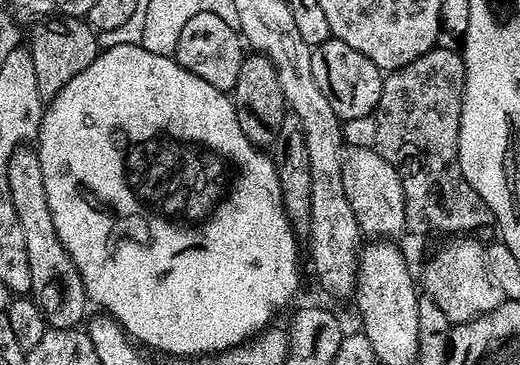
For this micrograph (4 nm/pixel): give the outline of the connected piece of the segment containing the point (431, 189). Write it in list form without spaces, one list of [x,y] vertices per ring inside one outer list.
[[[437,47],[426,51],[414,63],[401,69],[391,70],[384,78],[382,95],[376,104],[376,152],[386,159],[386,163],[395,165],[400,171],[402,191],[406,203],[406,229],[412,233],[448,233],[444,235],[472,235],[475,229],[484,229],[493,224],[492,212],[486,203],[466,183],[462,167],[458,163],[458,131],[462,115],[464,98],[463,56],[456,49]]]

